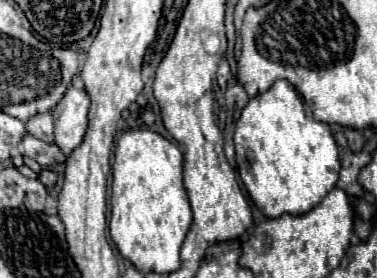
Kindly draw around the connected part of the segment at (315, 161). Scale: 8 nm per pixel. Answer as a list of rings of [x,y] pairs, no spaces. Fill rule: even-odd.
[[[276,80],[270,90],[250,98],[236,122],[234,144],[240,178],[254,204],[270,218],[304,214],[336,186],[340,156],[332,130],[312,118],[288,80]]]

